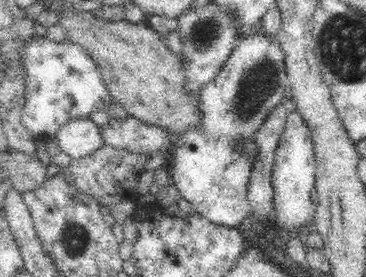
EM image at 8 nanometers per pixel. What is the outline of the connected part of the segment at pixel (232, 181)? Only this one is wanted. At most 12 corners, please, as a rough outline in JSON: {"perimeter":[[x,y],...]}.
{"perimeter":[[258,28],[200,93],[170,182],[208,222],[249,216],[255,138],[288,85],[277,35]]}

